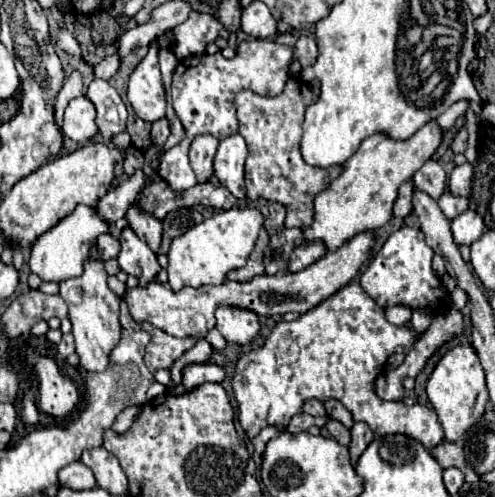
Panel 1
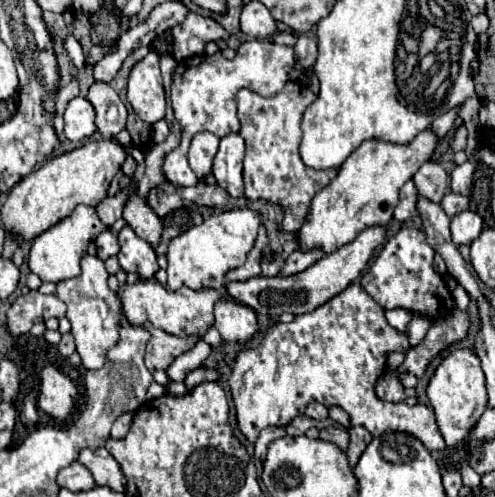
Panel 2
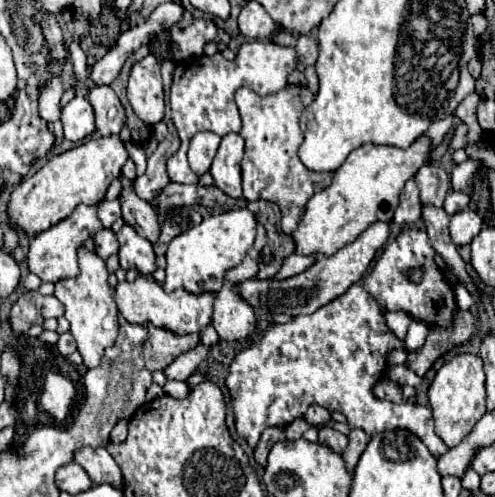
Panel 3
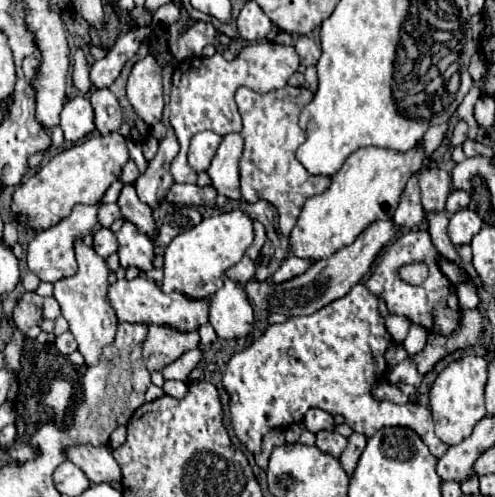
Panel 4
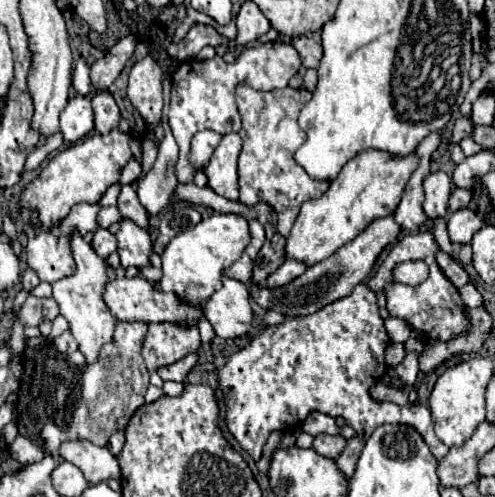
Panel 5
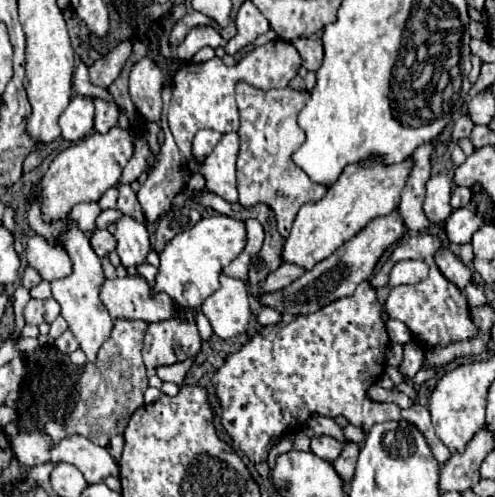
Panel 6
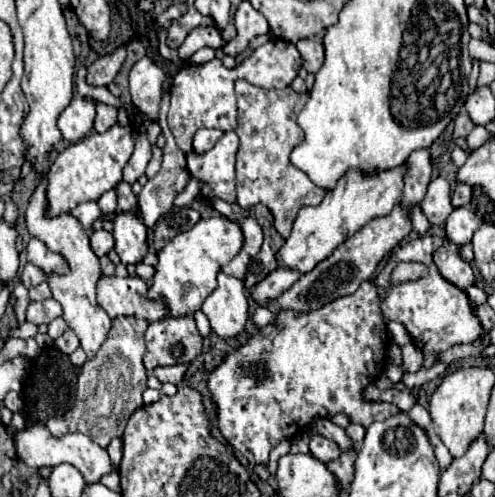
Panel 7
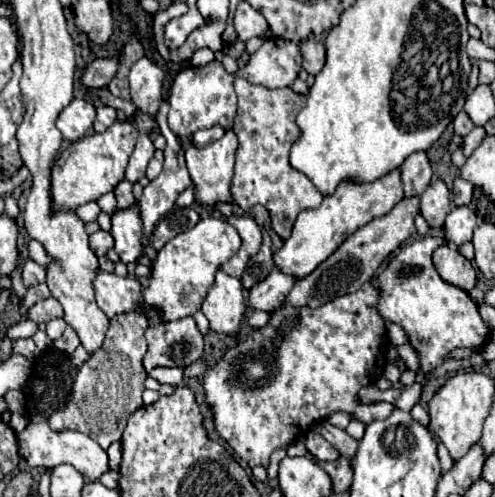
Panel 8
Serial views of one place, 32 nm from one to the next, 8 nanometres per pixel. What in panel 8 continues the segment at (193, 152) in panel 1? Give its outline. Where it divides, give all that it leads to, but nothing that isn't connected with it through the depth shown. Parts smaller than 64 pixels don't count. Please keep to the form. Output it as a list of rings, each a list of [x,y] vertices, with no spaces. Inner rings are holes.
[[[214,126],[214,128],[206,128],[206,130],[198,130],[194,136],[192,136],[192,140],[196,142],[196,146],[208,146],[208,144],[212,144],[214,140],[218,140],[220,136],[224,136],[224,128],[220,128],[220,126]]]

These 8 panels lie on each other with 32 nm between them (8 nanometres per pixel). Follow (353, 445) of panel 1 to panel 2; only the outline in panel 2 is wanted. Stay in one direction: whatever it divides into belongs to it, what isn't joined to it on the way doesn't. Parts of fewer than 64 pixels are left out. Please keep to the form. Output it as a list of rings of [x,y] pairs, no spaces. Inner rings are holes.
[[[360,426],[350,428],[348,434],[350,434],[350,446],[348,446],[348,450],[346,450],[346,456],[348,456],[350,468],[354,468],[356,462],[358,462],[358,458],[360,458],[360,454],[362,454],[362,452],[366,450],[366,446],[370,444],[372,436],[370,436],[370,432],[368,432],[366,428],[360,428]]]

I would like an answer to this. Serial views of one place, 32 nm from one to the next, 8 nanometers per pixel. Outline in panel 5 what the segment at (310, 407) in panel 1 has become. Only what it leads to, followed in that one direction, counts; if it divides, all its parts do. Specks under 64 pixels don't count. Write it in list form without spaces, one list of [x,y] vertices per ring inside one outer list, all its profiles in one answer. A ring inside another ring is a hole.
[[[312,412],[312,414],[306,418],[302,430],[304,430],[306,434],[310,434],[310,436],[318,436],[318,434],[340,436],[340,428],[338,428],[338,424],[334,422],[334,418],[326,416],[326,414],[320,414],[320,412]]]

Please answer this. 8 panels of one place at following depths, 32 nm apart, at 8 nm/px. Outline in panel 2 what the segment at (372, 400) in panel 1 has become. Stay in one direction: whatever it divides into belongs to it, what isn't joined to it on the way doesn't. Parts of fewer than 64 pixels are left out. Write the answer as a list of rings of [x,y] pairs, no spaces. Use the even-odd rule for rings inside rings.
[[[360,282],[350,284],[342,294],[334,296],[320,308],[316,308],[310,314],[296,316],[288,324],[274,324],[268,334],[262,338],[262,342],[256,348],[248,348],[240,352],[232,364],[232,376],[228,378],[228,386],[232,392],[234,408],[236,408],[236,420],[240,432],[248,438],[250,444],[256,442],[258,434],[268,428],[270,424],[288,424],[296,416],[304,414],[306,406],[316,400],[330,406],[340,406],[350,416],[350,426],[364,426],[372,436],[380,436],[388,430],[400,430],[416,436],[430,452],[444,452],[446,444],[436,428],[436,418],[430,406],[414,404],[408,406],[406,402],[384,402],[374,394],[376,378],[386,370],[386,356],[394,350],[410,350],[406,334],[398,334],[384,318],[384,310],[364,292]]]

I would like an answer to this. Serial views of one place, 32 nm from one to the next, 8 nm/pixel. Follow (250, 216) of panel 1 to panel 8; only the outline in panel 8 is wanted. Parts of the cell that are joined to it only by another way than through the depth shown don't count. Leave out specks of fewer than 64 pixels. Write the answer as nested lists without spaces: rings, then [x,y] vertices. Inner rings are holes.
[[[204,218],[192,230],[168,240],[152,264],[152,278],[144,288],[144,302],[158,312],[152,324],[164,324],[192,316],[200,310],[206,292],[214,284],[216,270],[240,248],[238,232],[224,218]]]

